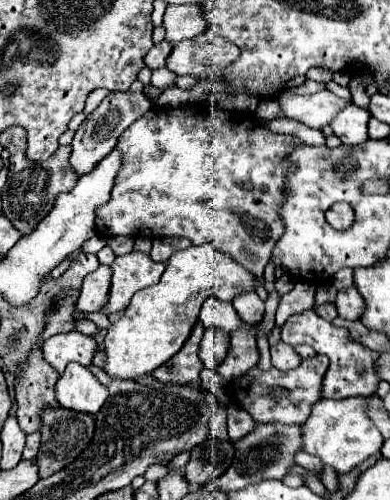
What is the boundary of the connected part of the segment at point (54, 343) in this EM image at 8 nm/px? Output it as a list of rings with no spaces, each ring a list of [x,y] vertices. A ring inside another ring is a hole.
[[[77,331],[53,335],[43,345],[43,357],[59,373],[63,373],[67,363],[71,363],[71,361],[77,361],[77,363],[89,367],[95,353],[97,353],[97,341],[93,337],[87,337]]]

